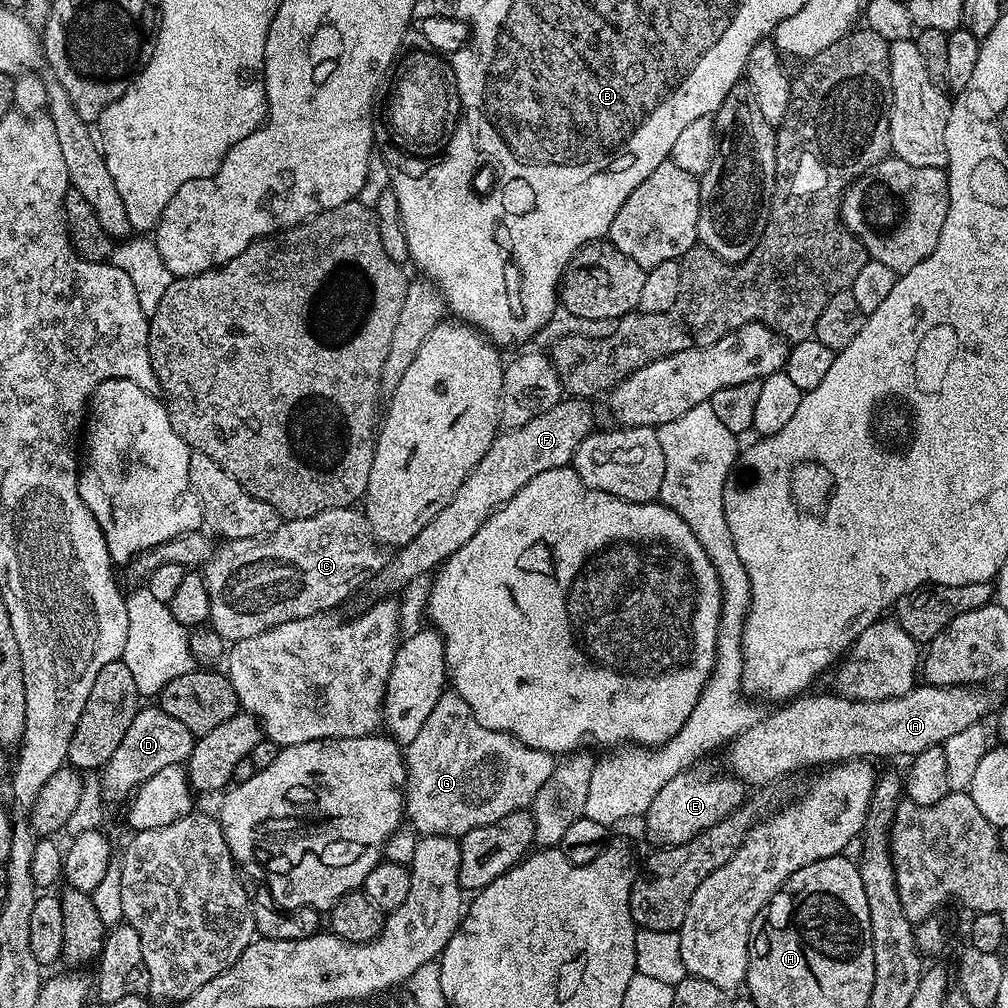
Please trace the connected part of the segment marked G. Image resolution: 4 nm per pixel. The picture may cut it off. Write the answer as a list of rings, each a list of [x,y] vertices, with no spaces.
[[[446,690],[442,694],[442,698],[438,698],[438,703],[435,704],[430,718],[426,718],[426,722],[422,725],[422,730],[418,734],[418,738],[414,738],[414,742],[406,745],[404,766],[408,770],[408,778],[404,782],[404,811],[406,813],[407,823],[420,836],[450,836],[453,838],[465,836],[467,832],[474,830],[478,826],[486,826],[490,822],[498,822],[498,818],[506,818],[506,814],[527,809],[531,805],[533,798],[538,794],[538,790],[542,790],[542,785],[546,783],[546,778],[550,778],[550,774],[556,768],[556,765],[557,761],[554,759],[553,753],[534,750],[530,746],[526,746],[518,738],[514,738],[508,732],[490,730],[486,726],[482,726],[482,722],[478,722],[478,718],[474,718],[470,706],[466,706],[464,699],[456,692]]]

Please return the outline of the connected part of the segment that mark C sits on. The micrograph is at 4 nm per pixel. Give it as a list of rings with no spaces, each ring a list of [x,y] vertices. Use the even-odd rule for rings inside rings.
[[[355,507],[322,510],[322,514],[310,518],[284,520],[269,536],[221,543],[202,568],[206,594],[210,594],[210,628],[224,642],[235,642],[254,638],[254,634],[262,634],[279,624],[331,613],[351,592],[363,589],[372,575],[384,568],[384,552],[373,538],[363,511]]]

